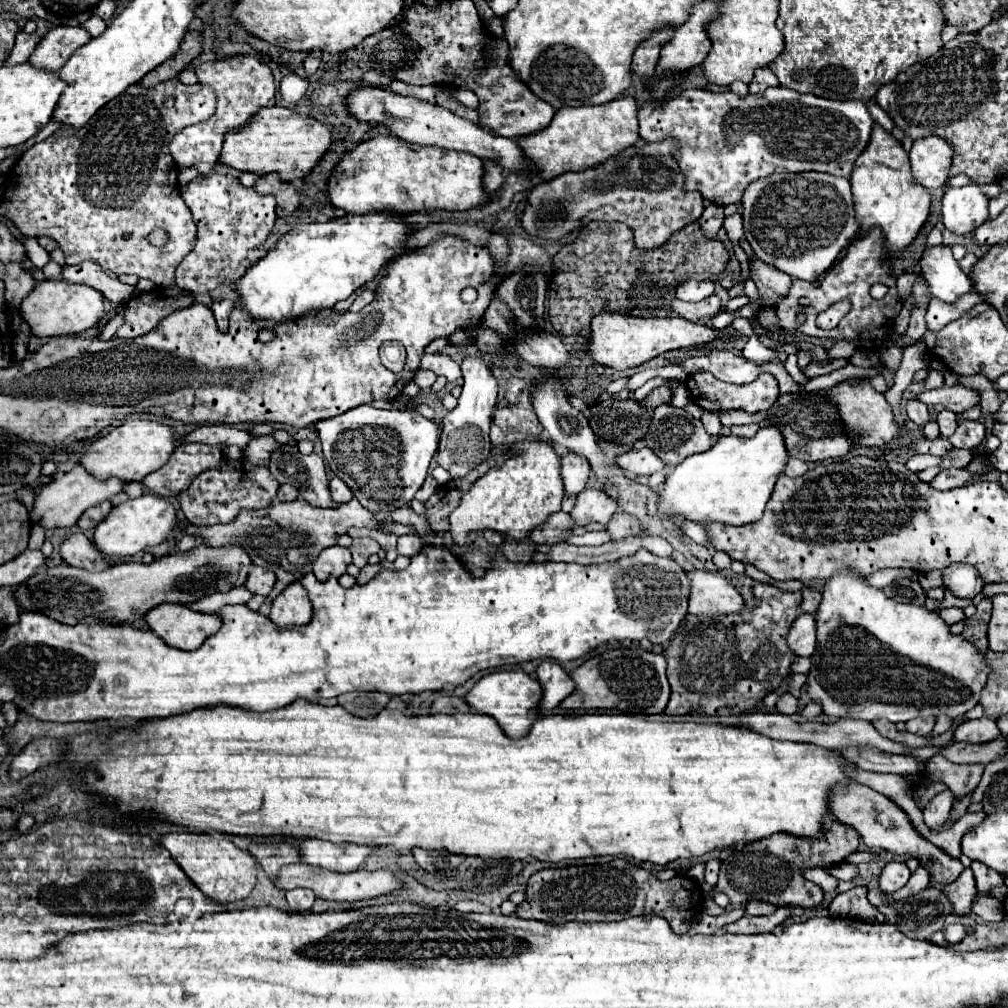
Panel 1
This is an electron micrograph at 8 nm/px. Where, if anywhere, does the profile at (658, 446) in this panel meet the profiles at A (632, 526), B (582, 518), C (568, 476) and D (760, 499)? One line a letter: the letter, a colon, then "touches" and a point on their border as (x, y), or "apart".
A: apart
B: apart
C: apart
D: touches (695, 453)

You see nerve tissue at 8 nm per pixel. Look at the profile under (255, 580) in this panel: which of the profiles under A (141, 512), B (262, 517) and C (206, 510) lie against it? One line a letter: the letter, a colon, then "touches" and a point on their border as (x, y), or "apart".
A: apart
B: touches (272, 571)
C: apart

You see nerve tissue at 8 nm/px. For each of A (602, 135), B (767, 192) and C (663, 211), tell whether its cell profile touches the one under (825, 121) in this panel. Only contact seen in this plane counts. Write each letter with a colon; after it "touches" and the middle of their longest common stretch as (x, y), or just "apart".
A: touches (637, 123)
B: touches (790, 172)
C: touches (676, 163)

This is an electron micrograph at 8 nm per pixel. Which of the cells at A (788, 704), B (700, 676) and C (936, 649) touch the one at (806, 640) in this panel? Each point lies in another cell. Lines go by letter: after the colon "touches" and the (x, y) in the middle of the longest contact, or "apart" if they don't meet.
A: apart
B: touches (788, 634)
C: touches (815, 635)

